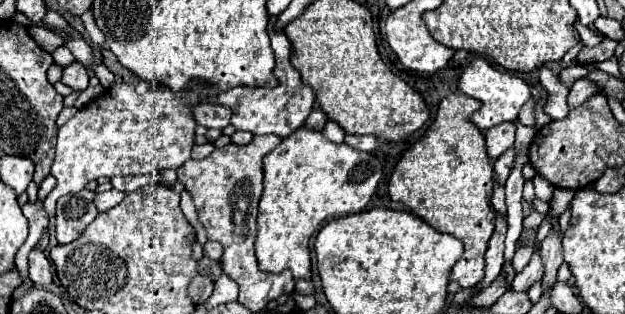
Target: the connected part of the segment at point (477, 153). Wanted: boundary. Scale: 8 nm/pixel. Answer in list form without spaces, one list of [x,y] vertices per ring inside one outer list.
[[[449,94],[443,98],[435,122],[411,148],[407,148],[389,180],[391,200],[403,202],[405,208],[429,226],[439,232],[451,232],[465,244],[463,256],[449,272],[449,282],[459,282],[461,288],[471,288],[483,280],[483,254],[487,250],[491,230],[495,228],[495,210],[491,206],[491,158],[487,158],[483,134],[467,122],[475,110],[479,110],[479,102],[465,94]]]

